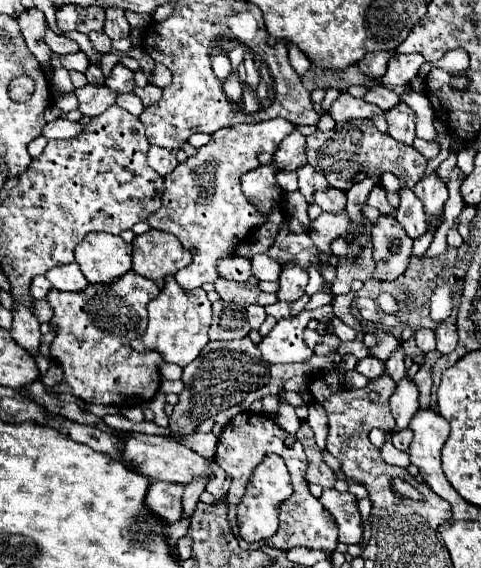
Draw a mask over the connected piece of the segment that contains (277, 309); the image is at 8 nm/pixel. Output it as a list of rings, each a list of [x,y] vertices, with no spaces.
[[[277,300],[275,304],[271,304],[271,306],[265,306],[265,312],[267,314],[271,314],[271,316],[275,316],[277,320],[279,318],[287,318],[289,314],[291,314],[291,302],[285,302],[285,300]]]

